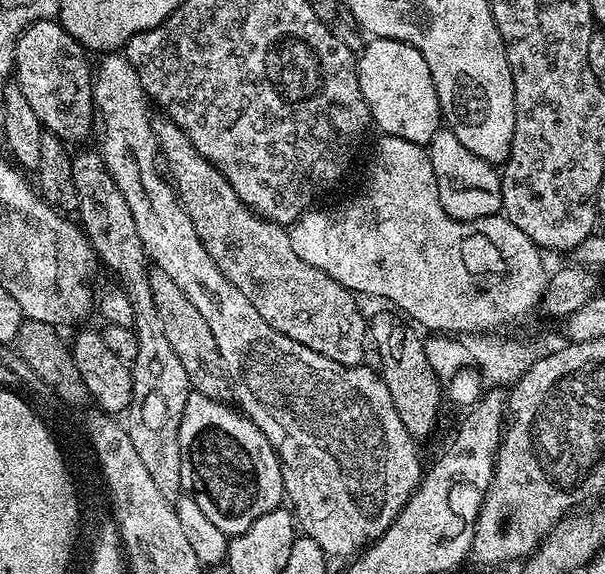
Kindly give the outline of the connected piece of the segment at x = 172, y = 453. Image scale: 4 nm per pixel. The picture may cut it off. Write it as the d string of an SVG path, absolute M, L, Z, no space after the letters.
M90 149L90 151L82 151L73 156L70 161L72 167L72 181L76 187L76 197L78 198L78 210L76 212L77 222L80 224L86 236L90 238L91 245L94 246L97 258L112 271L118 271L118 279L120 282L120 289L127 297L131 299L130 308L134 314L134 332L138 338L138 348L136 349L136 357L130 368L130 376L132 377L132 401L128 408L128 416L130 415L130 423L128 422L128 430L132 437L132 446L136 448L136 454L140 456L140 461L144 461L144 469L148 469L149 475L152 477L152 482L156 484L156 489L160 489L160 493L167 497L174 497L182 491L182 478L180 477L180 421L184 417L184 405L188 405L188 397L192 394L192 388L188 381L188 373L184 373L184 365L180 365L179 359L176 357L176 352L172 349L172 345L168 345L168 337L164 337L164 328L160 321L160 313L156 313L156 305L152 301L152 289L150 288L150 274L148 272L148 260L146 257L146 250L144 245L140 245L140 233L136 233L136 221L132 221L132 211L128 209L128 205L124 201L124 197L120 193L120 189L114 184L114 178L106 172L106 166L102 164L102 156L98 154L97 150Z

